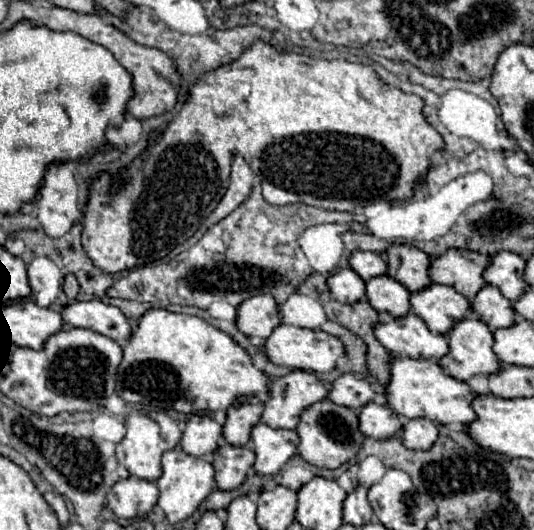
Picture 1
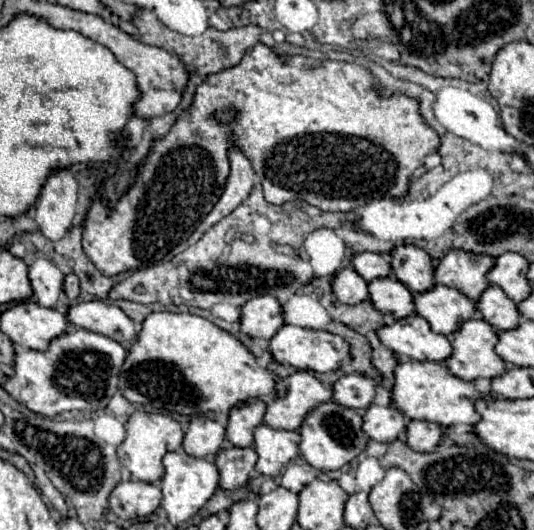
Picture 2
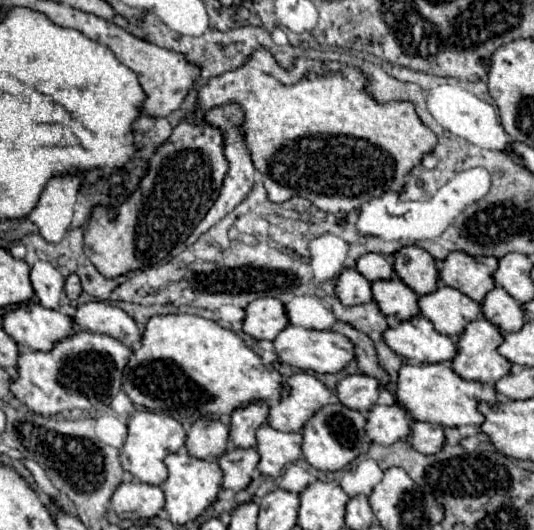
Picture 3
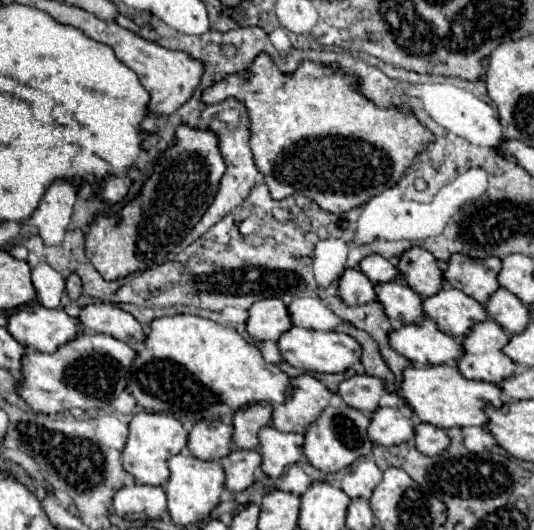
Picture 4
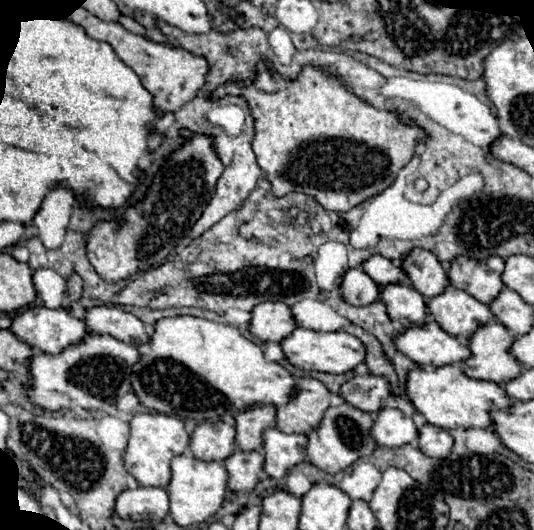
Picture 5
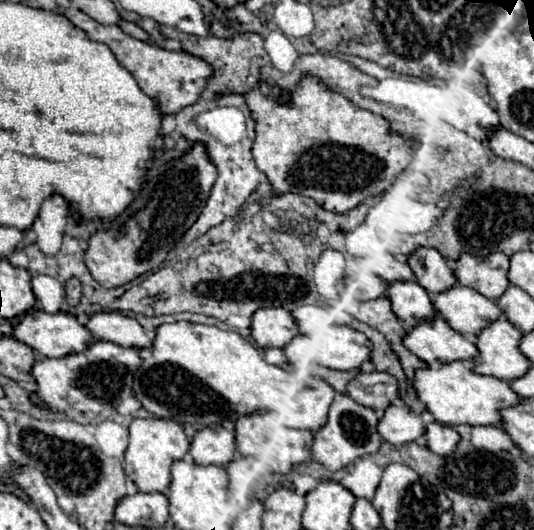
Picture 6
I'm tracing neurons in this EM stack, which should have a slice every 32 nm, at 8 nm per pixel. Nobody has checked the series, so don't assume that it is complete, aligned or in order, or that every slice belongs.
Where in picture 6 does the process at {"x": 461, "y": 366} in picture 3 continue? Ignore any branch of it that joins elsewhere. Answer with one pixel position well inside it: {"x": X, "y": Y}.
{"x": 500, "y": 356}

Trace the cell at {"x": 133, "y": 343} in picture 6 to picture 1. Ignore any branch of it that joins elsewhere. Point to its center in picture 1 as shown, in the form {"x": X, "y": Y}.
{"x": 102, "y": 318}

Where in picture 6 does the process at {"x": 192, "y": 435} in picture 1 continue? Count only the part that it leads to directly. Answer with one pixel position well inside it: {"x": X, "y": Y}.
{"x": 214, "y": 445}

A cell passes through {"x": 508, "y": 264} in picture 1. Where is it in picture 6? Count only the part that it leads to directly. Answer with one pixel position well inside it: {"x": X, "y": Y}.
{"x": 530, "y": 271}

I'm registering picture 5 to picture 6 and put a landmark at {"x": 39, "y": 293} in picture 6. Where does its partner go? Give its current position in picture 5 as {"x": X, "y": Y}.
{"x": 42, "y": 289}

